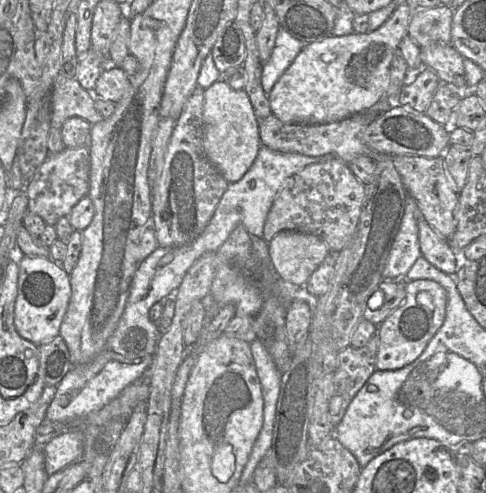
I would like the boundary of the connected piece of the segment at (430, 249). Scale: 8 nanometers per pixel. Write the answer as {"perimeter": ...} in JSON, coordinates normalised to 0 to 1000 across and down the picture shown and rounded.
{"perimeter":[[[868,438],[860,442],[860,460],[868,519],[914,554],[936,558],[938,523],[924,487],[901,475]]]}

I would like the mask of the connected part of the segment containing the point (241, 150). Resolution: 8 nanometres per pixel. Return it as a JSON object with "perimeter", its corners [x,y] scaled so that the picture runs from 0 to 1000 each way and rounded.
{"perimeter":[[[457,160],[420,185],[416,296],[424,318],[471,371],[492,367],[527,323],[537,286],[529,237],[508,189],[481,183]]]}

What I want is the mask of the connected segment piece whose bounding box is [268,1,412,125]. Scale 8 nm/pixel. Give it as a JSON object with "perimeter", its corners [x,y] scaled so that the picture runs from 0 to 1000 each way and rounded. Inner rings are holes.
{"perimeter":[[[831,2],[772,63],[679,73],[628,89],[551,191],[560,231],[593,252],[675,252],[751,227],[796,197],[802,132],[823,85],[842,73],[846,30]]]}

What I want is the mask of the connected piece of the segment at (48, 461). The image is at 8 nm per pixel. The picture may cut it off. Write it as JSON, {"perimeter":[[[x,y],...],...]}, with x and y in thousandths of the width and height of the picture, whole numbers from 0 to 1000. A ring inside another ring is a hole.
{"perimeter":[[[142,874],[109,888],[88,905],[93,953],[105,966],[142,943],[171,933],[171,874]]]}

